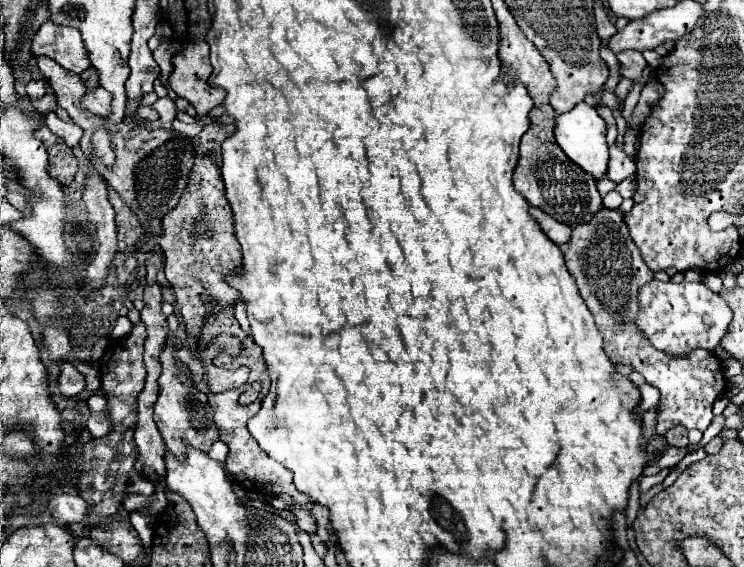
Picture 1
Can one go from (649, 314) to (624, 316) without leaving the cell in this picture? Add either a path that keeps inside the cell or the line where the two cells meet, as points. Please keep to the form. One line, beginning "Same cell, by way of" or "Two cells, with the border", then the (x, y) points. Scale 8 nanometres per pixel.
Two cells, with the border (654, 278), (649, 283), (642, 285), (638, 291), (639, 311), (635, 324), (656, 349), (668, 355), (683, 358)

